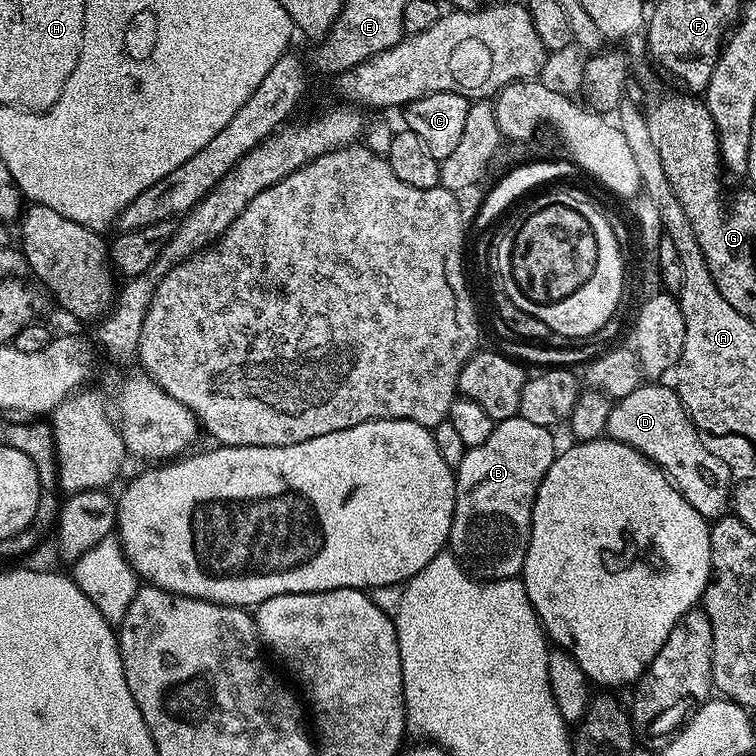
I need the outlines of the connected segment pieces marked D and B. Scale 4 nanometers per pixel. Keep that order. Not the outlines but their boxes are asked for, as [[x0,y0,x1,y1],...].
[[606,382,730,522],[447,414,558,580]]

